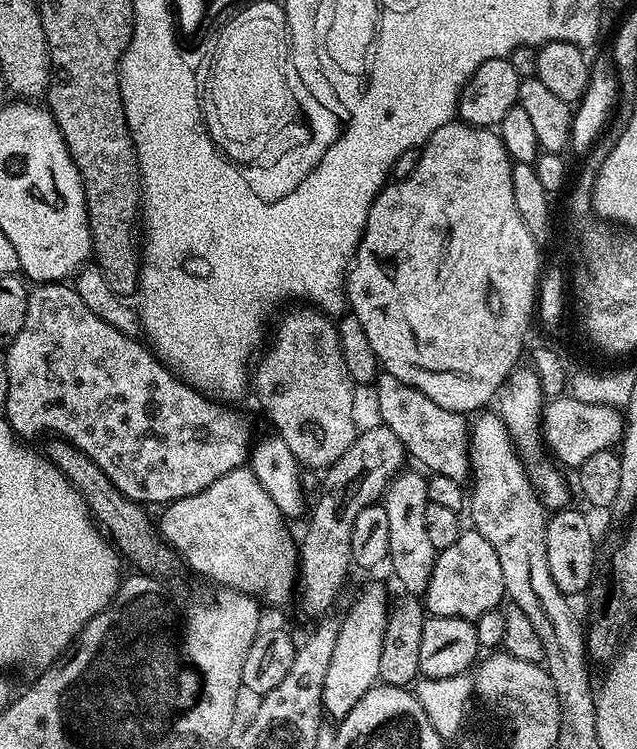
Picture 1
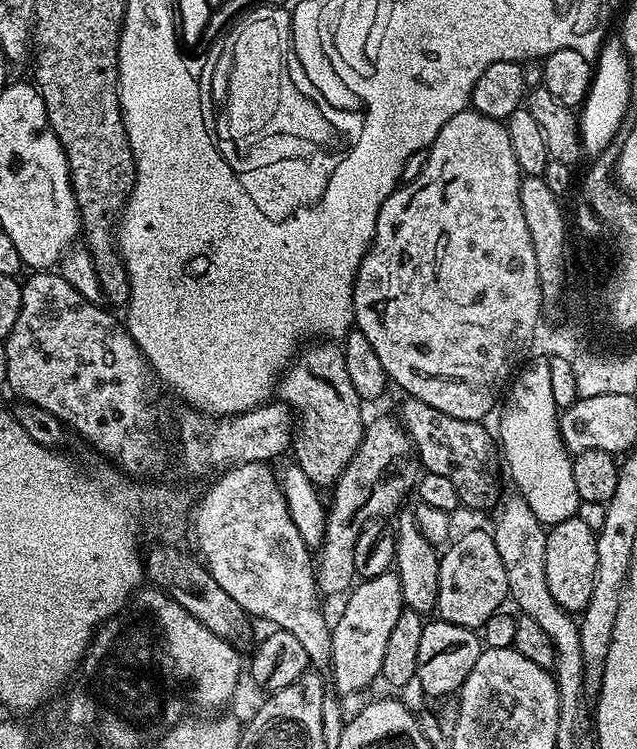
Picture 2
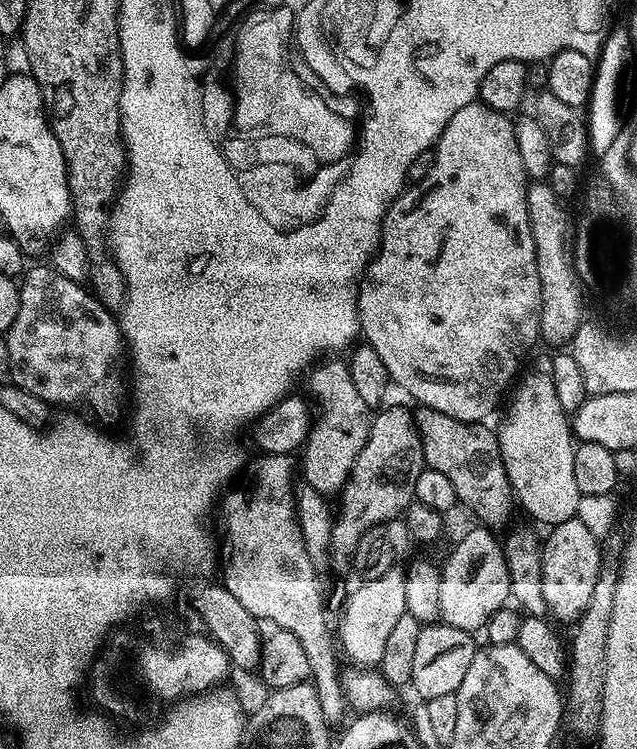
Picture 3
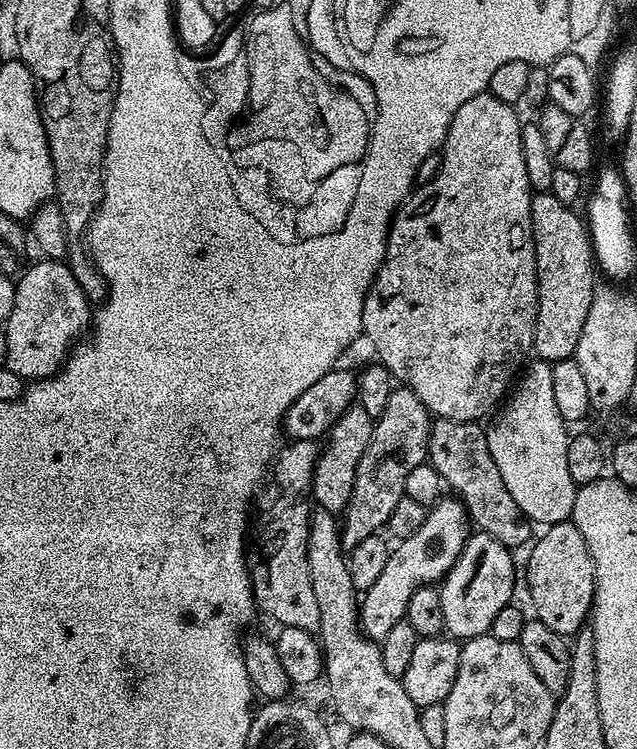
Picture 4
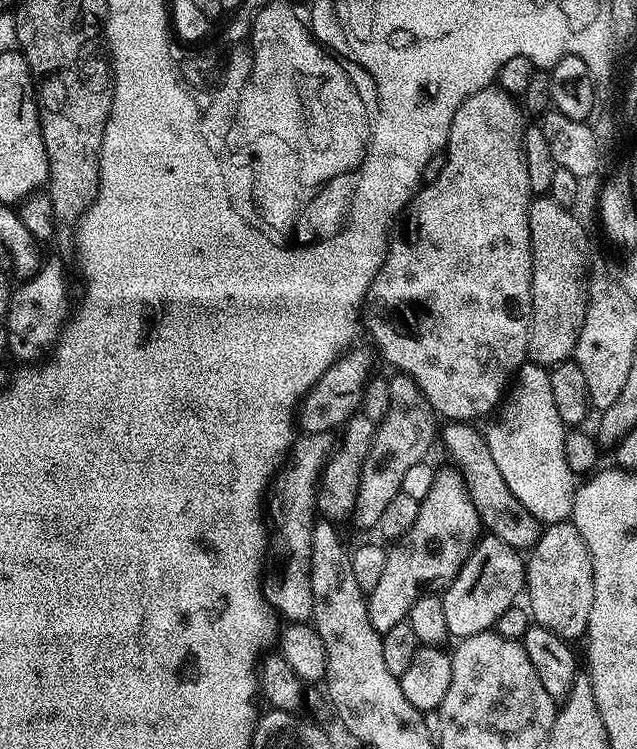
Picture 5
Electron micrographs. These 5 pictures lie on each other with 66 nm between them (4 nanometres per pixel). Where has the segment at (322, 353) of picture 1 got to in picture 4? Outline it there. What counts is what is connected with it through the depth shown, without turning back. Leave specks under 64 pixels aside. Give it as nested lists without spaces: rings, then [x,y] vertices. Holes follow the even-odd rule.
[[[353,406],[338,418],[338,422],[332,428],[326,437],[326,443],[323,445],[320,457],[316,460],[316,469],[312,479],[311,499],[316,500],[317,509],[331,512],[333,514],[343,513],[350,502],[350,494],[354,490],[354,478],[356,477],[356,467],[358,462],[362,462],[362,454],[370,442],[372,425],[374,418],[366,414],[358,406]]]

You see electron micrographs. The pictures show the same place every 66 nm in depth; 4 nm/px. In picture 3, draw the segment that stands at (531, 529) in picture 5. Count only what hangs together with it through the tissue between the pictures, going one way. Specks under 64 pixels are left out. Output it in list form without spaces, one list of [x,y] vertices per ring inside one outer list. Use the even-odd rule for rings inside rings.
[[[417,407],[414,412],[416,429],[422,442],[425,465],[438,474],[446,474],[446,479],[454,485],[454,494],[461,505],[465,504],[479,523],[489,530],[504,528],[512,520],[512,504],[514,508],[514,493],[512,483],[506,474],[506,466],[500,457],[500,442],[495,431],[487,428],[487,423],[473,422],[471,420],[459,420],[450,418],[450,414],[442,414],[433,408]]]

